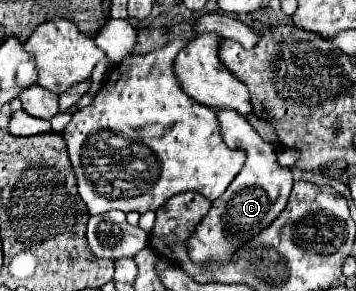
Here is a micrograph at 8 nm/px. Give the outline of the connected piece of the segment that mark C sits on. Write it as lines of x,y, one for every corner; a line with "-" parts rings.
217,110
217,118
221,122
225,144
233,150
243,150
247,158
241,172
213,202
209,214
197,226
195,234
187,240
187,250
193,262
197,262
201,268
211,260
229,260
245,240
253,238
259,230
269,226
283,212
293,186
291,170
279,166
275,146
265,142
243,116
235,114
233,110

